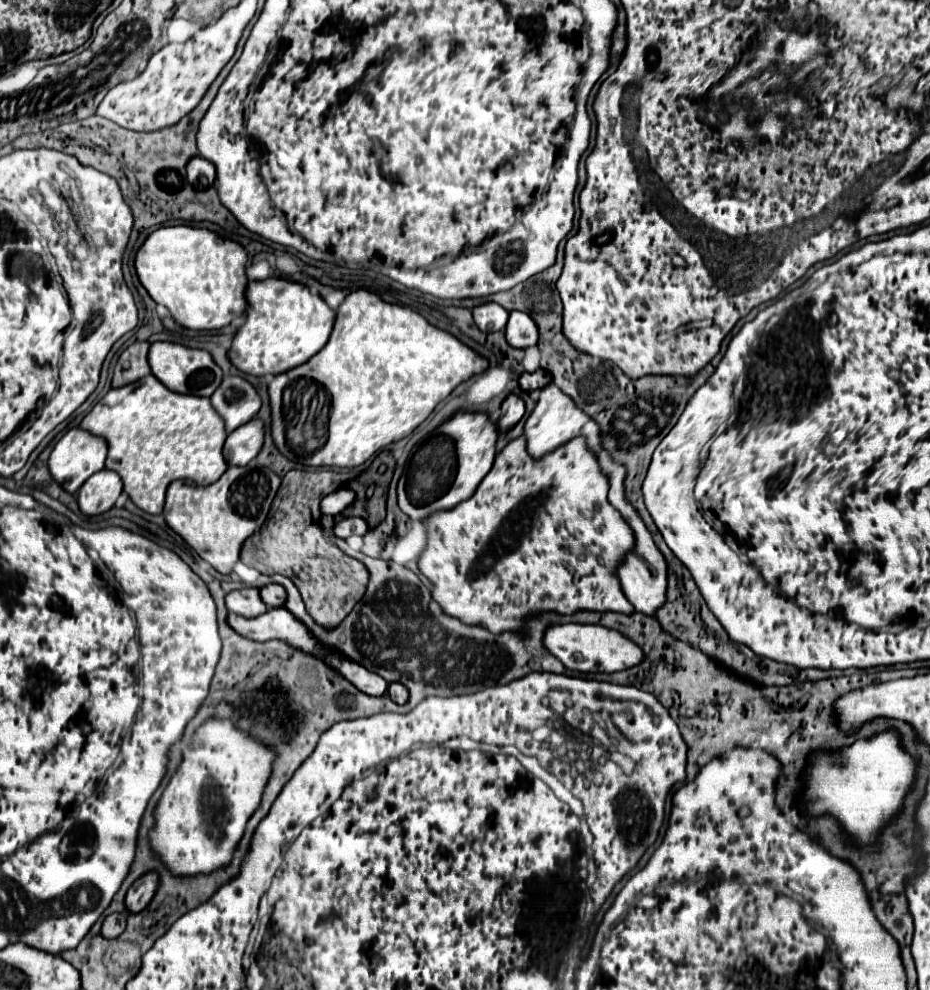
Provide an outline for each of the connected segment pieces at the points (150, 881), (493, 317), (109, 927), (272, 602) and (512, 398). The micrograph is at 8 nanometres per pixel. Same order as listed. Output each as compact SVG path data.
M146 873L144 877L140 877L126 895L126 901L124 901L126 911L140 913L146 907L146 903L152 899L152 893L156 893L156 883L158 883L156 873Z
M484 303L480 307L474 307L472 315L480 331L500 331L508 321L508 311L504 311L504 307L498 303Z
M112 913L112 915L108 915L104 919L100 933L106 939L114 939L114 937L118 937L124 931L124 927L126 927L126 915L124 913Z
M266 585L260 589L260 597L268 607L282 607L286 593L282 585Z
M510 393L502 403L502 417L498 419L500 431L506 431L508 427L516 425L522 419L522 415L524 415L524 401L518 395Z

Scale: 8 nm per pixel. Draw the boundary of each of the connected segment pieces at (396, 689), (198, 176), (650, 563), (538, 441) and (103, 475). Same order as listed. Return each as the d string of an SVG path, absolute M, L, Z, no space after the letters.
M392 683L388 687L388 697L398 703L398 705L404 705L408 701L408 689L402 685L402 683Z
M200 155L192 157L192 161L186 165L186 179L192 187L198 191L214 185L214 167L210 161L204 161Z
M604 453L604 455L598 455L600 459L600 465L604 467L604 473L608 475L612 487L610 487L610 493L608 493L608 499L610 503L628 519L628 523L632 525L634 533L636 533L636 541L638 541L638 547L636 547L636 553L628 555L626 561L620 565L618 569L618 579L622 583L622 591L626 595L626 599L634 605L634 609L638 613L644 613L644 615L650 615L654 617L656 611L666 603L666 585L668 585L668 563L666 563L666 557L662 555L662 551L658 549L658 545L654 543L652 539L652 533L648 531L646 523L642 521L640 513L636 511L636 507L626 499L626 491L624 491L624 479L626 479L626 467L616 463L612 459L610 453Z
M554 383L540 389L540 399L538 399L534 411L530 413L528 421L526 421L524 435L528 439L528 453L534 459L546 455L548 451L554 451L556 447L560 447L562 443L566 443L566 441L570 441L574 437L586 437L588 447L592 451L594 451L594 447L602 447L600 425L594 419L590 419L582 409L578 409L574 405L574 401L566 393L562 393Z
M102 469L84 483L78 491L78 507L84 515L100 515L114 507L118 495L122 493L122 483L114 471Z

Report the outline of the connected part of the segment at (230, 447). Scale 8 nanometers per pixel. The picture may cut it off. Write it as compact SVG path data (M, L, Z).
M260 419L248 421L244 427L232 431L224 441L224 457L228 465L244 467L248 465L262 449L264 425Z

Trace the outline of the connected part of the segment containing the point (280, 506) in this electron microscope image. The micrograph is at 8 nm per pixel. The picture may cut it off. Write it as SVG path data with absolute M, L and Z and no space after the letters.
M288 471L282 479L278 497L274 499L272 511L270 511L264 527L258 533L254 533L250 539L246 539L246 543L242 545L242 553L240 553L242 563L258 569L260 573L264 573L264 575L280 573L280 575L288 577L298 587L310 617L324 629L336 629L340 625L340 619L346 619L346 615L352 611L354 603L358 603L358 599L364 595L366 585L368 585L368 569L360 561L348 557L338 547L334 547L324 537L322 525L320 525L322 495L340 489L344 485L344 479L346 477L336 471Z

